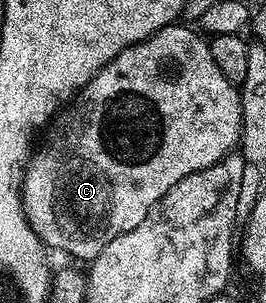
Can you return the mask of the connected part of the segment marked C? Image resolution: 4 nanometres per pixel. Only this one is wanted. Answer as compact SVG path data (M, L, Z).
M166 24L148 40L121 50L47 125L47 144L34 149L21 173L21 195L31 228L48 249L60 248L84 262L94 260L113 238L141 226L145 214L181 178L213 166L240 147L240 89L217 70L210 43L181 24Z

